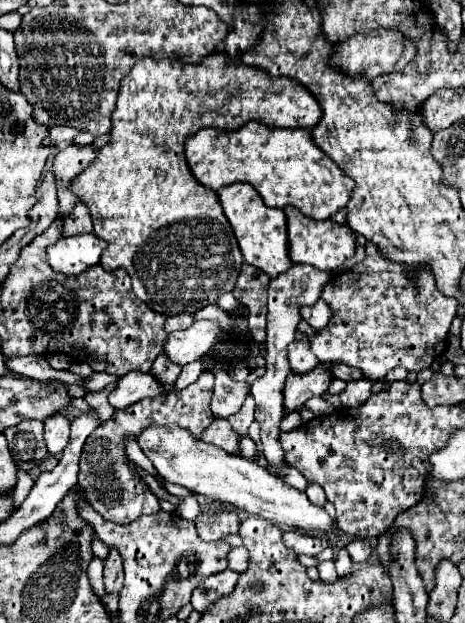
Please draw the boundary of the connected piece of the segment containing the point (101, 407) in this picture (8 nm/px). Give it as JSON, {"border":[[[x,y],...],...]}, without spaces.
{"border":[[[111,383],[105,387],[103,391],[93,393],[87,393],[84,400],[94,407],[99,415],[101,421],[110,419],[115,414],[115,409],[110,406],[108,402],[109,393],[115,388],[116,383]]]}

